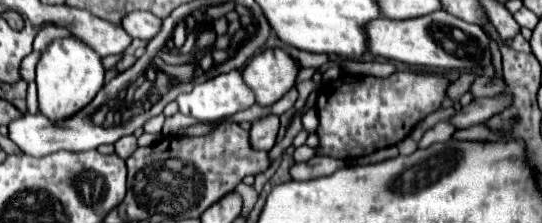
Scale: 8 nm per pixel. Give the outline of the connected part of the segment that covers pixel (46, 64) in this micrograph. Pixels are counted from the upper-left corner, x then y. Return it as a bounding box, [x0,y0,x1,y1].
[37,38,105,120]

